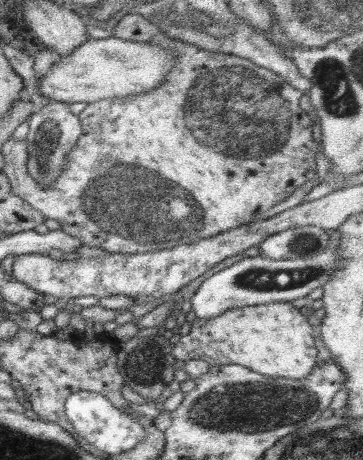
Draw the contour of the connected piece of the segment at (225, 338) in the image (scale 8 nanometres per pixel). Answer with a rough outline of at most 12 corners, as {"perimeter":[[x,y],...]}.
{"perimeter":[[290,302],[194,320],[171,353],[300,380],[318,360]]}

